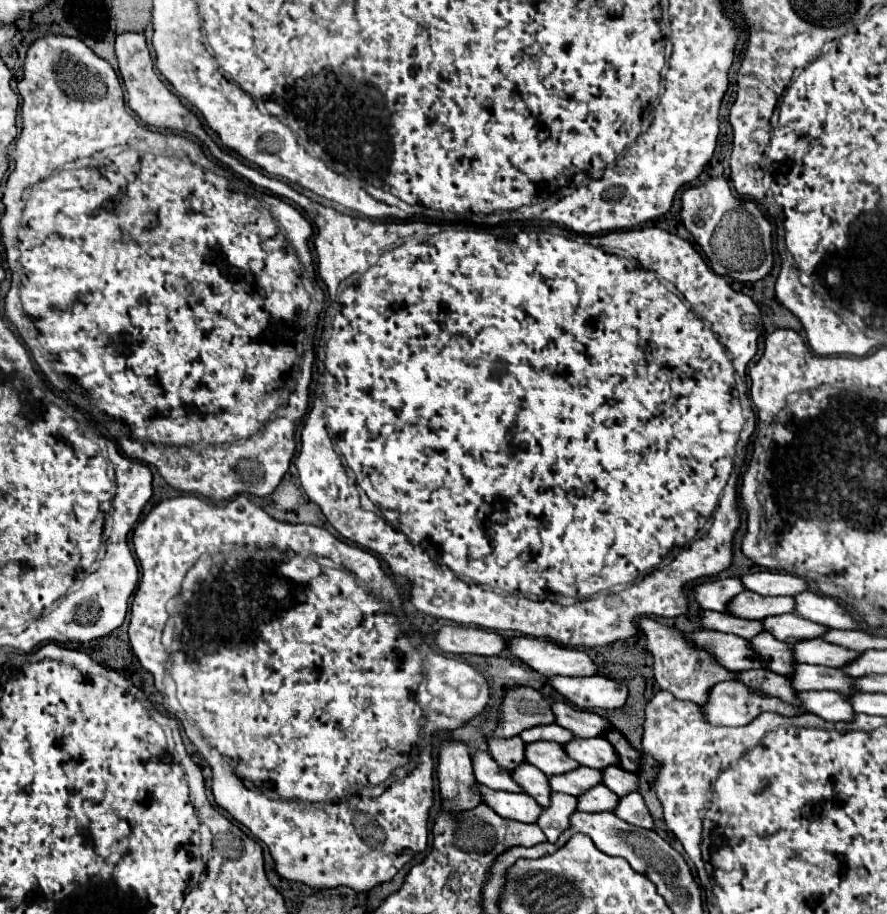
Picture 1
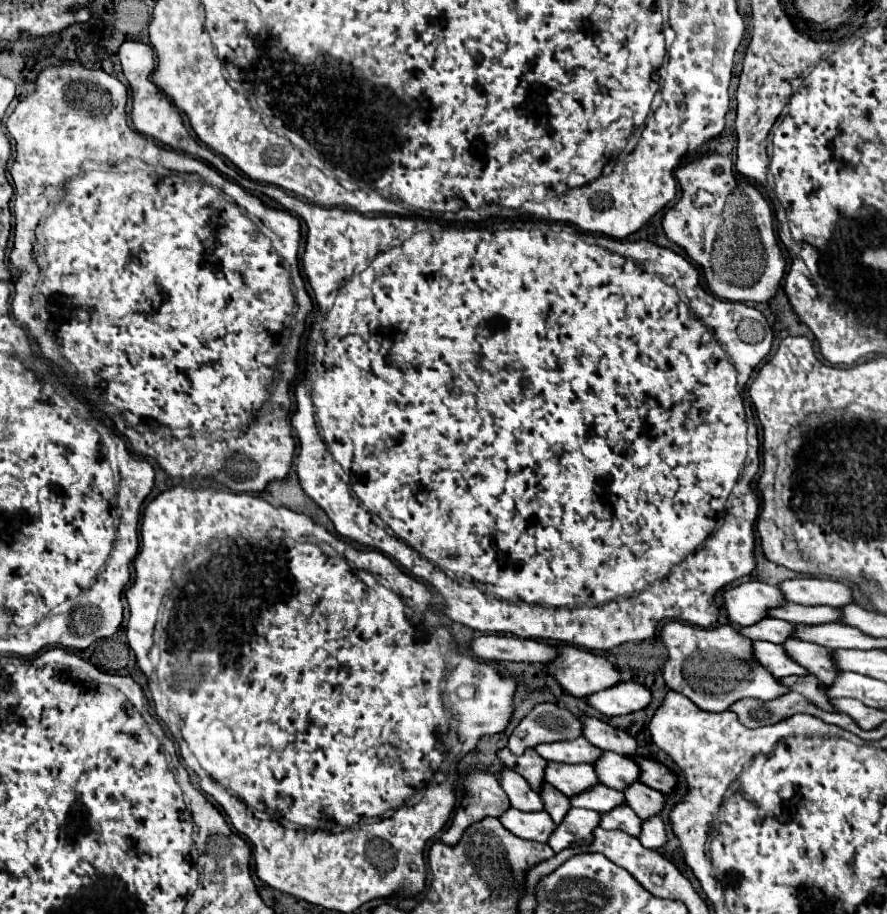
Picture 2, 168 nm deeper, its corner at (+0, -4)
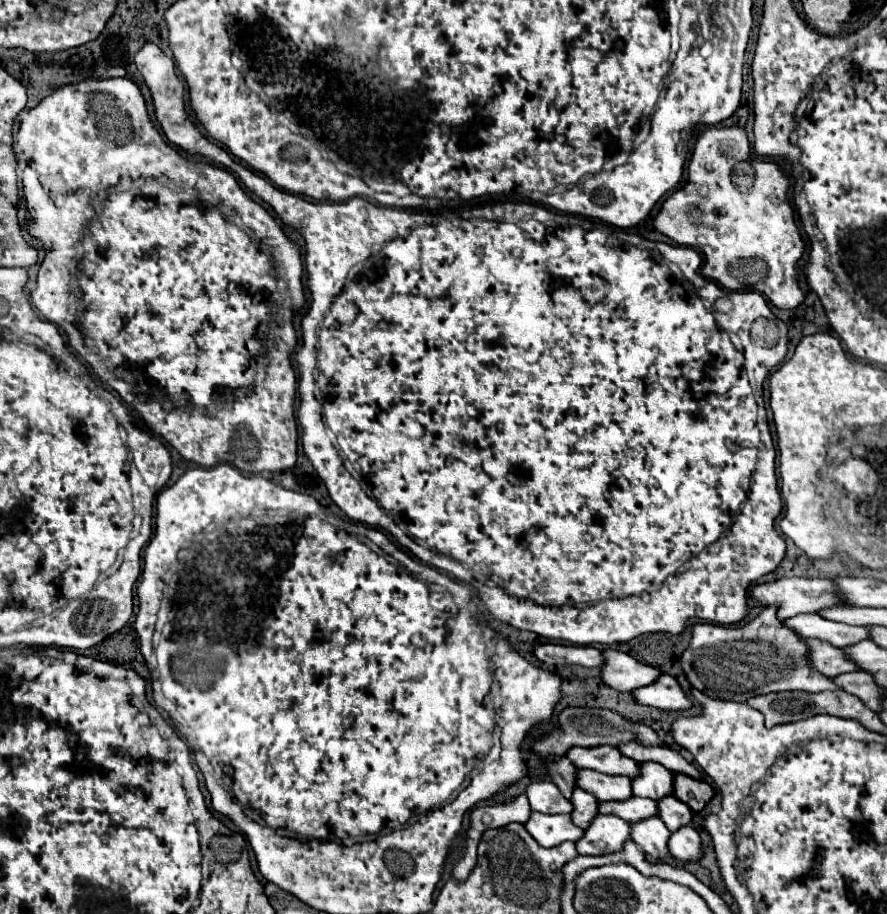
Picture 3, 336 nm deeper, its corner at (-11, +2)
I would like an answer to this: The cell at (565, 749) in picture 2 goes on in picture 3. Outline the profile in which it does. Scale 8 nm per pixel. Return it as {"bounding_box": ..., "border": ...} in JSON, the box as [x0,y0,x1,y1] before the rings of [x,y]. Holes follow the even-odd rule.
{"bounding_box":[567,747,641,779],"border":[[[573,747],[573,751],[569,751],[567,757],[579,769],[593,769],[593,771],[601,771],[607,775],[625,775],[631,779],[641,775],[639,763],[621,755],[621,751],[615,747],[597,747],[597,749],[595,747],[593,749]]]}

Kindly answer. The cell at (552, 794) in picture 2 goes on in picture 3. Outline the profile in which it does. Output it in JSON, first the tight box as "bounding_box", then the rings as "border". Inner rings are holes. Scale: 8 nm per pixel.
{"bounding_box":[571,787,599,829],"border":[[[575,787],[571,803],[573,803],[573,807],[575,807],[573,813],[571,813],[571,819],[575,821],[575,825],[581,827],[581,829],[589,827],[589,823],[591,823],[591,821],[597,817],[597,813],[599,813],[599,811],[597,811],[597,809],[599,809],[599,801],[595,799],[595,795],[591,795],[591,793],[587,793],[587,791]]]}

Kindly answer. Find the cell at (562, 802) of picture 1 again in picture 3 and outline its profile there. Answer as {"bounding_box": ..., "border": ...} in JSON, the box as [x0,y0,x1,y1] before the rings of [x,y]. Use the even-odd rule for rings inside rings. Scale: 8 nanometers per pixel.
{"bounding_box":[579,815,631,855],"border":[[[597,815],[583,839],[579,839],[579,855],[605,855],[619,851],[631,839],[631,825],[615,815]]]}

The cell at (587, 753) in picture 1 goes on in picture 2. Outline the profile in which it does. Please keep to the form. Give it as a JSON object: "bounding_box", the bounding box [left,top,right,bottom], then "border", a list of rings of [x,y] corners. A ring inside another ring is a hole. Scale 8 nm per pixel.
{"bounding_box":[594,751,640,789],"border":[[[602,751],[602,755],[594,761],[594,771],[598,779],[612,789],[624,789],[624,785],[628,785],[628,781],[636,781],[640,773],[632,759],[608,751]]]}

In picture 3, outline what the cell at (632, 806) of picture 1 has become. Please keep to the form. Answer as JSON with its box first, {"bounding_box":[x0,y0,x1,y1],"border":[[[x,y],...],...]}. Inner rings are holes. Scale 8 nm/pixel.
{"bounding_box":[669,827,703,861],"border":[[[681,827],[669,839],[669,851],[679,861],[699,861],[703,857],[701,835],[693,827]]]}

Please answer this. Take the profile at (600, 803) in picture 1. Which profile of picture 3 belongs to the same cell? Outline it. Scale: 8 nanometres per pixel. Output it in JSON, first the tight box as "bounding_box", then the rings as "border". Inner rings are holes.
{"bounding_box":[631,817,671,861],"border":[[[655,817],[655,819],[647,819],[643,823],[635,823],[635,827],[631,827],[631,835],[633,841],[653,859],[665,861],[671,853],[667,847],[667,841],[671,837],[671,833],[667,831],[665,823]]]}

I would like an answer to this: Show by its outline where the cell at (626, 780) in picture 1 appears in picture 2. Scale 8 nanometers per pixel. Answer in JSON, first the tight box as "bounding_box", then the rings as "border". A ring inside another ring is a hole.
{"bounding_box":[624,781,664,819],"border":[[[634,781],[634,783],[626,785],[624,799],[626,799],[626,805],[640,819],[660,813],[662,805],[664,805],[664,795],[660,791],[656,791],[656,789],[650,789],[648,785],[642,785],[640,781]]]}

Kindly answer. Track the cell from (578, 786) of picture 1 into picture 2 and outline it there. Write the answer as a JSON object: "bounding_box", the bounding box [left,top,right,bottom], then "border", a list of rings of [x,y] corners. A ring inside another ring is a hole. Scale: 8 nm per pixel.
{"bounding_box":[570,783,624,813],"border":[[[596,783],[590,789],[570,797],[572,807],[586,807],[598,813],[606,813],[608,809],[614,809],[616,805],[622,805],[622,803],[624,803],[624,793],[610,789],[608,785],[602,785],[602,783]]]}

